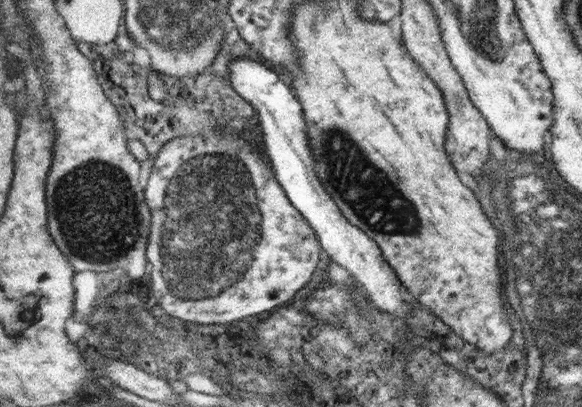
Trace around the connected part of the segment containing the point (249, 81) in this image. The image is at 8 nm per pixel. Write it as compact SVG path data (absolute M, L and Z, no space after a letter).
M232 57L229 62L229 77L232 88L247 100L258 112L263 130L265 148L281 183L294 208L297 208L313 226L321 241L322 248L336 264L350 271L370 301L379 309L402 320L408 316L407 300L400 295L398 276L382 256L376 242L366 237L357 226L348 223L342 212L327 193L316 173L312 162L312 153L308 148L302 105L297 101L295 92L287 86L280 76L262 65L256 59Z

